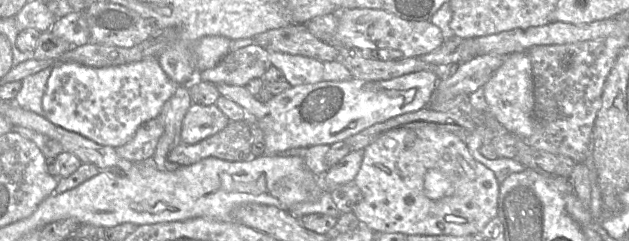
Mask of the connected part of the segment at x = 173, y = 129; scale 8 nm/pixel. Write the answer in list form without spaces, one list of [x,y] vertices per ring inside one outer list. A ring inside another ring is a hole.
[[[188,85],[178,86],[174,95],[164,104],[157,117],[164,126],[153,159],[160,171],[174,171],[180,164],[170,162],[169,153],[181,142],[181,129],[184,116],[192,104]]]

